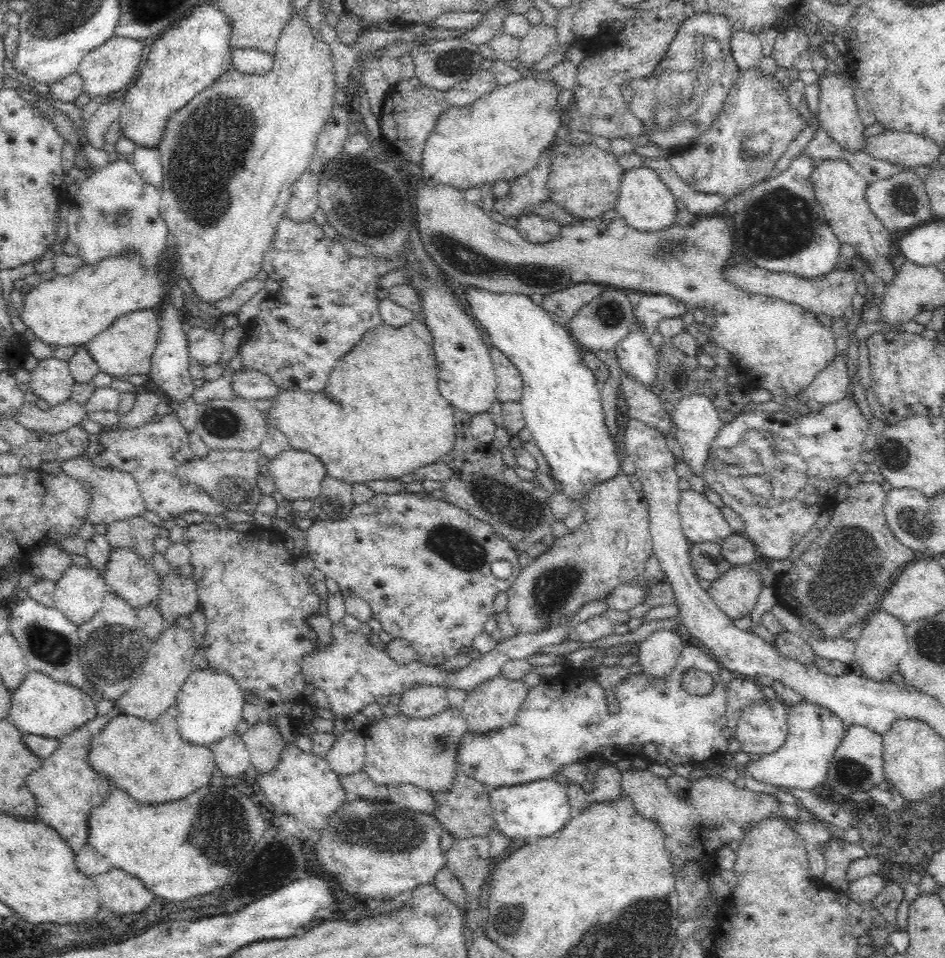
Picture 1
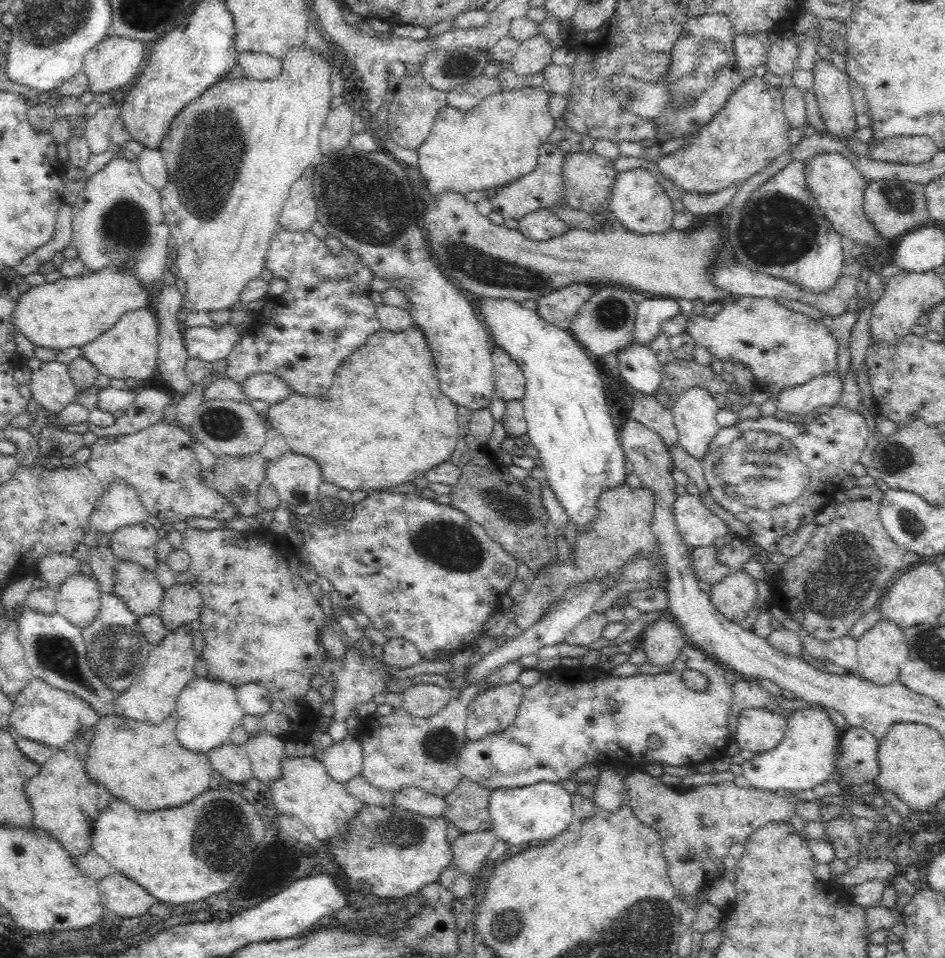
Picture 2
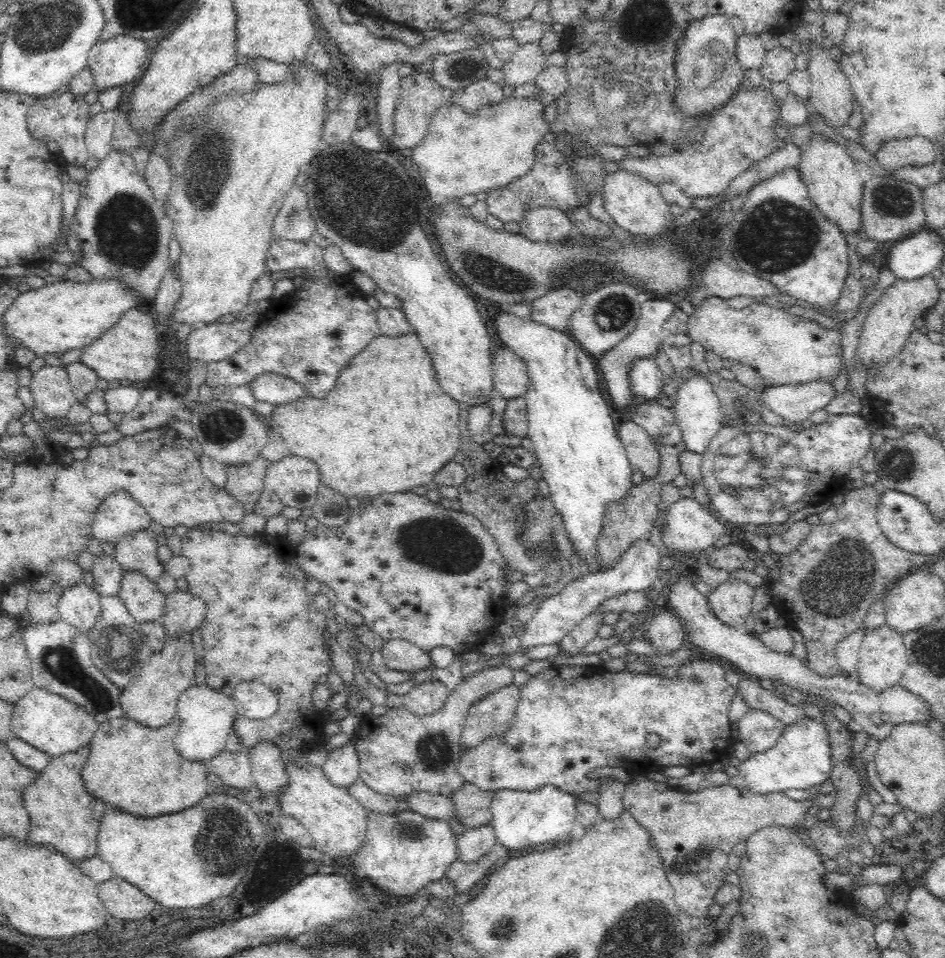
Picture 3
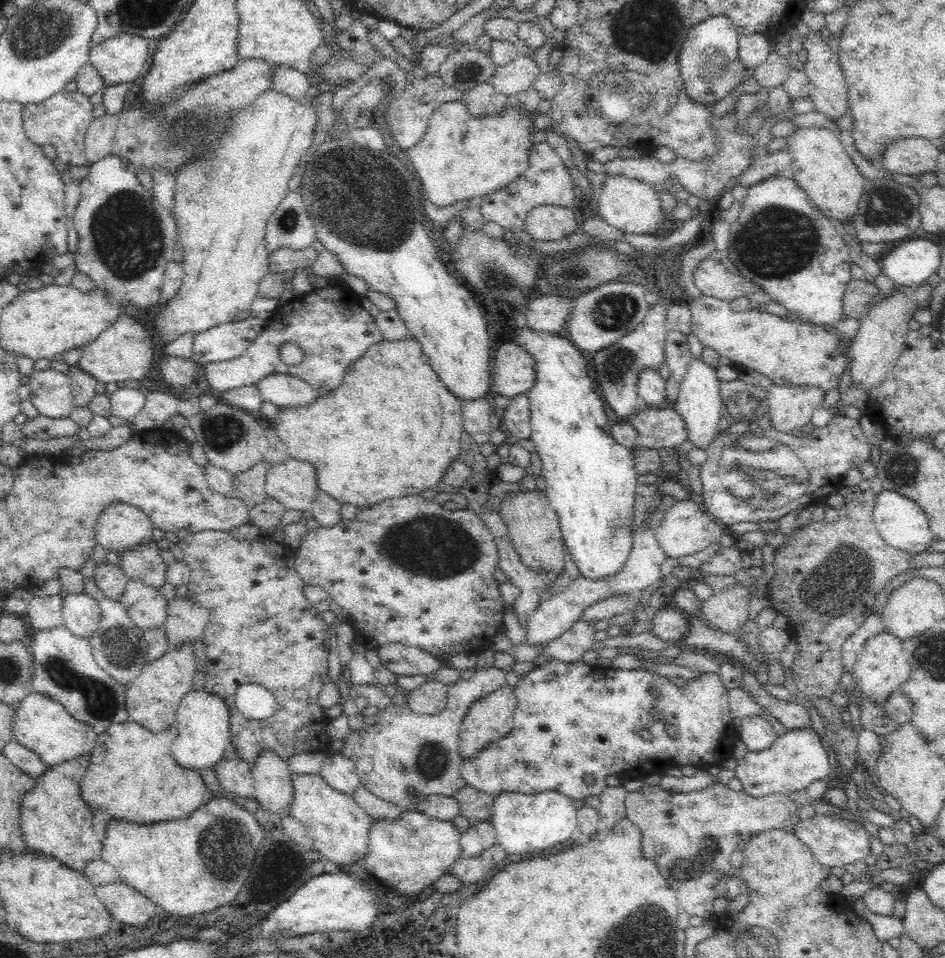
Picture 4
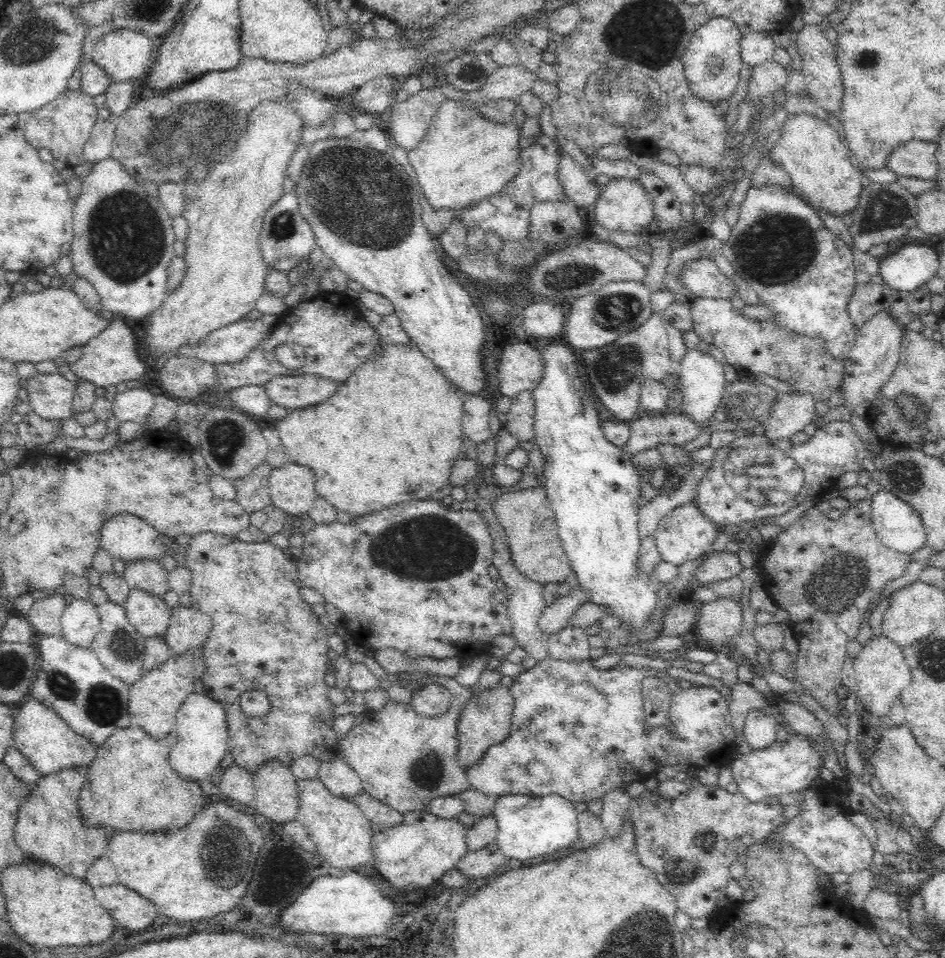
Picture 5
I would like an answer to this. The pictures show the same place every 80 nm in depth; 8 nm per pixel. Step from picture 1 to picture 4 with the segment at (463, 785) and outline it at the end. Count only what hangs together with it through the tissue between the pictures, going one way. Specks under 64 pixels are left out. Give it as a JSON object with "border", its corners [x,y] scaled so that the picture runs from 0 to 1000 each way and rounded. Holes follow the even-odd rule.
{"border":[[[494,818],[481,827],[479,832],[485,836],[487,851],[498,859],[520,856],[524,830],[508,827]]]}

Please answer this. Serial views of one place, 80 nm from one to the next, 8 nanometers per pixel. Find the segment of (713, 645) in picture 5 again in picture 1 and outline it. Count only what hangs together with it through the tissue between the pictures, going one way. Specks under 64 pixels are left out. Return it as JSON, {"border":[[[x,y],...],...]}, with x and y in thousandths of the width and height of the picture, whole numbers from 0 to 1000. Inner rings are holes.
{"border":[[[779,591],[758,603],[747,618],[758,634],[777,648],[793,642],[815,601],[806,591]]]}

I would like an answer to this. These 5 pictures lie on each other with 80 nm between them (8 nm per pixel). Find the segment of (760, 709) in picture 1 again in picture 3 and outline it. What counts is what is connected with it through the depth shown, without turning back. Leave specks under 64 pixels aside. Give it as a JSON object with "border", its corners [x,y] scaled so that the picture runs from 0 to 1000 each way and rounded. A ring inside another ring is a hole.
{"border":[[[754,686],[745,687],[744,689],[731,689],[730,692],[717,695],[717,705],[713,708],[707,708],[702,704],[690,705],[689,703],[671,703],[671,701],[646,701],[638,694],[635,695],[615,695],[611,698],[607,696],[590,697],[584,695],[578,697],[575,701],[568,703],[563,706],[558,714],[550,717],[550,733],[548,734],[549,746],[547,748],[547,756],[541,758],[535,766],[529,768],[521,768],[514,770],[512,775],[509,775],[506,779],[501,781],[491,781],[488,784],[487,792],[484,794],[484,804],[491,811],[492,816],[497,816],[501,819],[506,820],[508,825],[525,827],[525,825],[538,824],[538,825],[569,825],[571,820],[587,820],[601,829],[610,829],[613,831],[620,825],[624,827],[632,826],[635,823],[637,813],[624,813],[620,811],[620,808],[629,802],[639,802],[639,800],[656,800],[662,805],[667,806],[667,810],[673,810],[673,808],[686,809],[689,805],[698,804],[708,800],[726,800],[732,802],[737,799],[753,797],[762,794],[765,790],[769,790],[771,787],[772,779],[779,773],[785,775],[796,786],[811,785],[814,781],[817,781],[823,775],[825,768],[832,760],[831,756],[819,749],[817,746],[808,743],[807,741],[794,740],[783,752],[778,759],[779,768],[775,768],[775,758],[770,751],[770,742],[772,741],[772,735],[779,724],[779,719],[774,715],[770,715],[767,707],[767,699],[762,693],[756,691]],[[692,764],[697,768],[697,778],[695,780],[688,780],[684,776],[684,768]]]}

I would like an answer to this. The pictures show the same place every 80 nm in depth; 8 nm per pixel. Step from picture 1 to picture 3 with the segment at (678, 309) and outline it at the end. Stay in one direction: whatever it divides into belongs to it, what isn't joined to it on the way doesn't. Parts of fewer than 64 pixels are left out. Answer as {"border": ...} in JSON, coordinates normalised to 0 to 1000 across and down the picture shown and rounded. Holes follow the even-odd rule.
{"border":[[[706,312],[685,313],[677,319],[677,332],[671,346],[662,353],[659,353],[649,361],[642,368],[633,373],[633,379],[631,382],[635,384],[637,388],[637,395],[641,399],[641,407],[643,407],[643,413],[650,426],[662,426],[673,419],[665,398],[665,386],[669,382],[671,376],[675,374],[693,374],[696,370],[696,361],[698,361],[702,350],[704,349],[703,338],[707,335],[707,331],[715,324],[715,317],[707,314]]]}

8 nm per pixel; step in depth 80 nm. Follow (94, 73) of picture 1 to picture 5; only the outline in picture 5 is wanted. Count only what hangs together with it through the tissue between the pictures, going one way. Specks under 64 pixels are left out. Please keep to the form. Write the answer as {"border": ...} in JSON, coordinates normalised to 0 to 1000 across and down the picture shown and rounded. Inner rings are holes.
{"border":[[[140,30],[120,31],[102,44],[97,63],[115,80],[117,87],[141,85],[153,77],[157,66],[163,62],[163,46],[160,41],[157,37]]]}

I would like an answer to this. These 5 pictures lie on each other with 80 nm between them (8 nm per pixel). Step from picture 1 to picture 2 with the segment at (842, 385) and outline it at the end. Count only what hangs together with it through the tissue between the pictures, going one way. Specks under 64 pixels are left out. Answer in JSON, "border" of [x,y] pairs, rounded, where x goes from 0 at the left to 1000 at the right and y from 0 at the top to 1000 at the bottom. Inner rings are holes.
{"border":[[[885,386],[863,392],[847,403],[837,403],[822,409],[818,418],[823,428],[832,430],[837,436],[851,437],[855,431],[862,432],[863,426],[880,425],[891,409],[891,392]]]}

